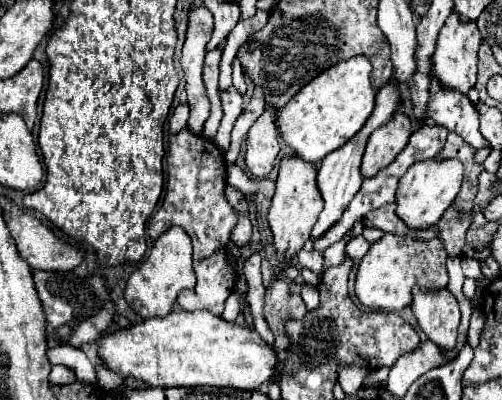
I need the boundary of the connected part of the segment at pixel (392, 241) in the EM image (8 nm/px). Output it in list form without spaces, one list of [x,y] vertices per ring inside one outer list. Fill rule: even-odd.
[[[386,233],[382,239],[372,243],[368,253],[362,257],[358,271],[356,271],[354,293],[358,301],[366,307],[400,311],[412,303],[414,285],[422,285],[430,291],[444,289],[448,285],[446,259],[448,255],[440,239],[412,241],[412,239],[402,239],[398,235]]]

